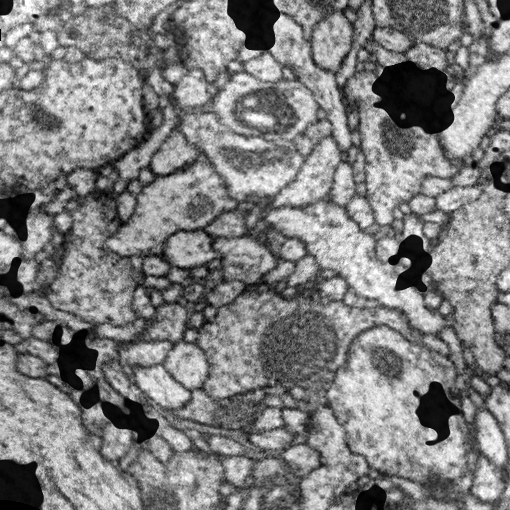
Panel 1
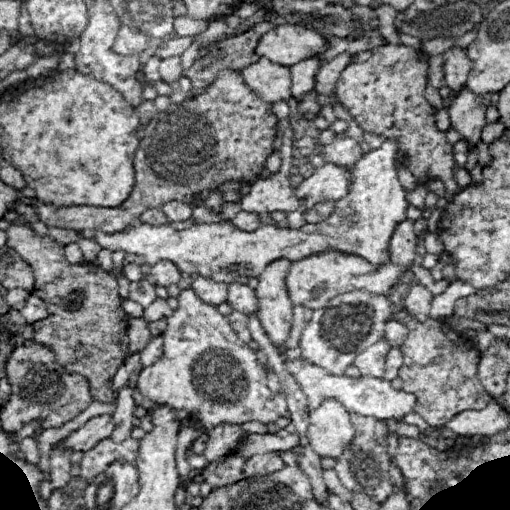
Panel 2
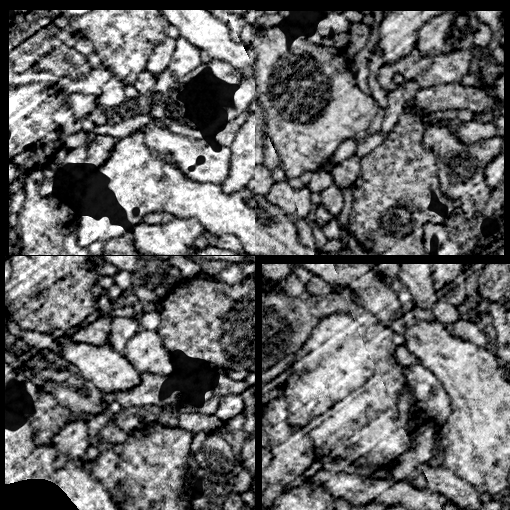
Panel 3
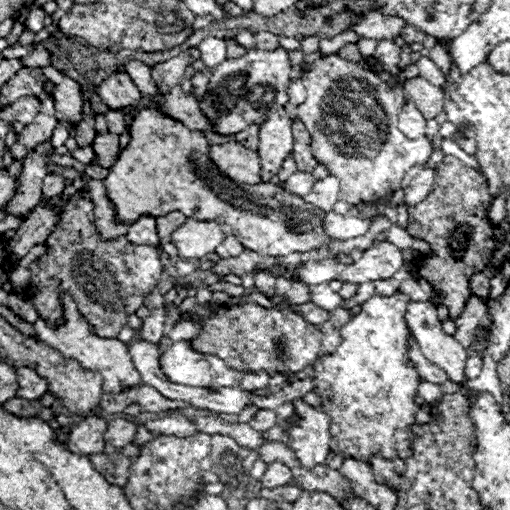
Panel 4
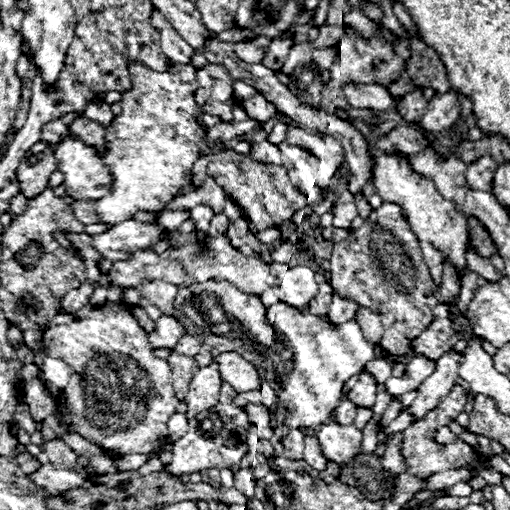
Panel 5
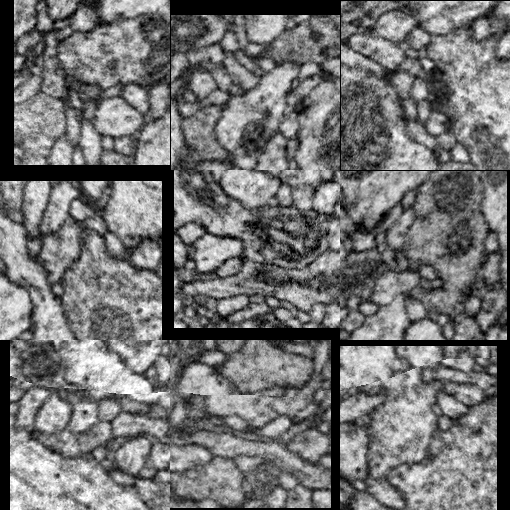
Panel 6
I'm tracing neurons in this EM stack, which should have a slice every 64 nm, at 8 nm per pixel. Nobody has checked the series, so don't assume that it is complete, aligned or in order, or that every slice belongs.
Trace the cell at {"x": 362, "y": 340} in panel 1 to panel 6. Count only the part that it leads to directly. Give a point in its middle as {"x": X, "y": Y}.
{"x": 402, "y": 430}

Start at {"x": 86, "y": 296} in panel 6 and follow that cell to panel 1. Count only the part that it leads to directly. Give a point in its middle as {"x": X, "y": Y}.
{"x": 95, "y": 285}

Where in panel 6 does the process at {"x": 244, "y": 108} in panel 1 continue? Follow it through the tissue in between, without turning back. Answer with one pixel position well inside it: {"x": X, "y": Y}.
{"x": 248, "y": 125}

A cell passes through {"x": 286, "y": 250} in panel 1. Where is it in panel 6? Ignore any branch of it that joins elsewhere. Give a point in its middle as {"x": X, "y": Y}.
{"x": 231, "y": 267}

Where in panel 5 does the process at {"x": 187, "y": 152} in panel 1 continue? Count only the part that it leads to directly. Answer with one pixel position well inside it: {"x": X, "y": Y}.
{"x": 362, "y": 393}

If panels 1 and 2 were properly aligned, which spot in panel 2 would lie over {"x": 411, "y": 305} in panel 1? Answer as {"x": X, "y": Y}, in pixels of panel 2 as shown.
{"x": 104, "y": 238}

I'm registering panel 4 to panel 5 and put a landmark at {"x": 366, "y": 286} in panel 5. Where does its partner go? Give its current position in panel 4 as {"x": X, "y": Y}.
{"x": 123, "y": 252}

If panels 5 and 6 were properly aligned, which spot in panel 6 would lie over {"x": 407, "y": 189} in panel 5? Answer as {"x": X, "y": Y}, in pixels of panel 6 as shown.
{"x": 122, "y": 387}

